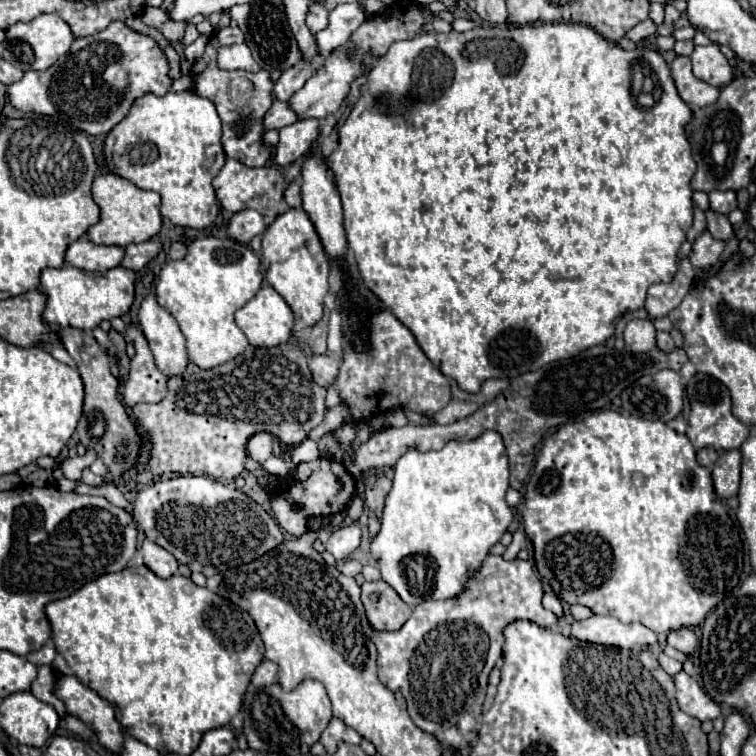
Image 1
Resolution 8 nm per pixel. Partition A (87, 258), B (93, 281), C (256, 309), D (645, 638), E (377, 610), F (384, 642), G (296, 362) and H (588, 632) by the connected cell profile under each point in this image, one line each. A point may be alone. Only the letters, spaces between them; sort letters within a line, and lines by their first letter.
A
B
C
D H
E
F
G

